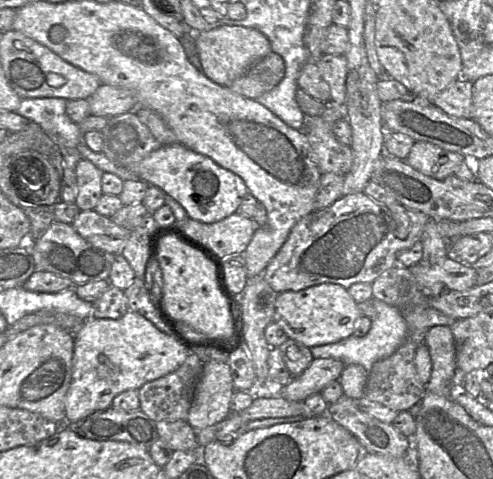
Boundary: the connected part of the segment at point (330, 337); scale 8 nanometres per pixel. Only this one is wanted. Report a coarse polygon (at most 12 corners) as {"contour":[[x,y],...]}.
{"contour":[[339,284],[284,291],[273,321],[308,348],[353,335],[358,303]]}

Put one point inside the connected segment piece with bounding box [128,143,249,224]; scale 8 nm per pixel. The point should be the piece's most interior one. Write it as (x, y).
(208, 192)

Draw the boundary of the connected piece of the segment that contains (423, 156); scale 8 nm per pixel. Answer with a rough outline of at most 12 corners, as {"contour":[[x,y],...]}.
{"contour":[[415,142],[405,158],[421,173],[443,180],[465,156]]}

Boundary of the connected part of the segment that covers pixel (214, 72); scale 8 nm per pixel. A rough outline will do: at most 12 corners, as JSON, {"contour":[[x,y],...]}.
{"contour":[[254,28],[196,33],[201,71],[226,87],[272,51]]}

